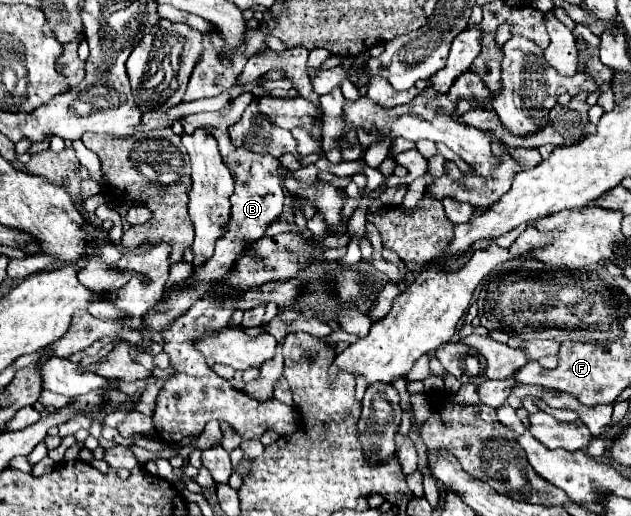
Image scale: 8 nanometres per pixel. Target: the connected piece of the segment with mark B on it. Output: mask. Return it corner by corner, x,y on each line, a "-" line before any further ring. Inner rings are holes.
236,149
234,153
230,153
226,165
236,175
236,189
230,195
232,219
226,227
226,237
216,243
214,257
204,267
194,269
198,279
202,279
202,283
214,283
214,279
222,279
232,269
242,247
246,243
258,241
264,235
264,229
280,217
282,207
284,207
285,193
282,177
280,177
280,169
282,169
280,159
272,155
258,155
248,149

